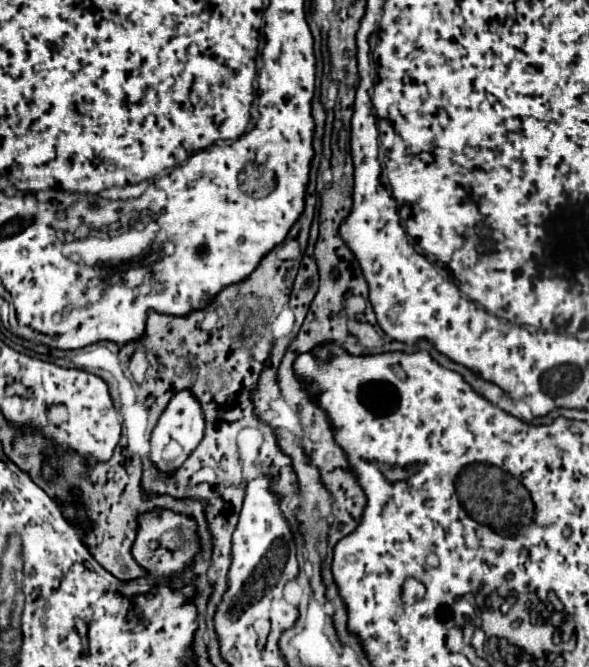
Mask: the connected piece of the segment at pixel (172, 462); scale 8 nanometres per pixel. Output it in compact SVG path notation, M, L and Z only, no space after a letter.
M179 391L169 401L167 409L159 417L159 421L151 433L151 461L153 461L153 465L161 473L169 473L169 475L175 473L185 463L185 459L193 453L193 449L199 445L199 441L203 439L203 429L205 429L205 421L203 421L199 401L189 391Z

